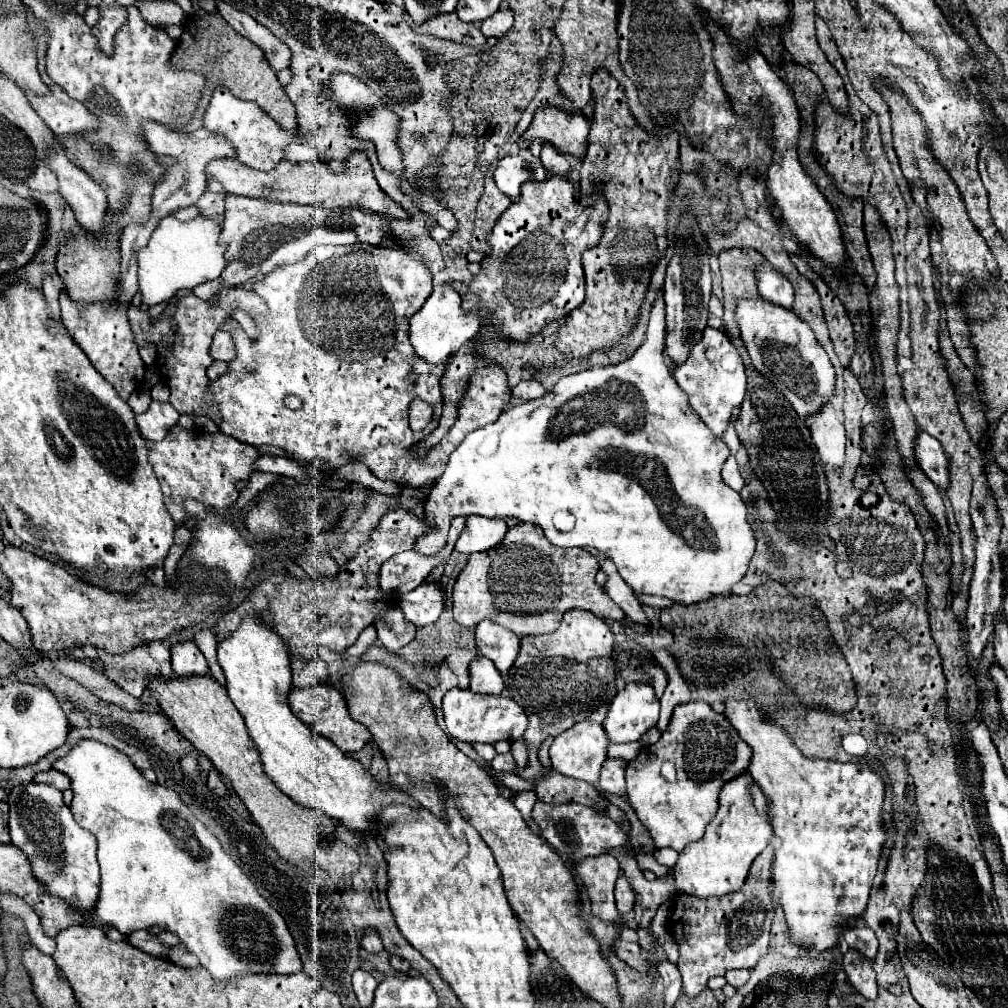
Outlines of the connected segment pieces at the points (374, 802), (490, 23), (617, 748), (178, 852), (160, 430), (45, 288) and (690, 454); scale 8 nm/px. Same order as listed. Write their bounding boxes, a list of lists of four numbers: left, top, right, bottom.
[[217,618,421,838],[481,8,513,38],[607,742,641,762],[53,740,301,982],[135,402,179,442],[42,276,61,322],[425,294,755,604]]

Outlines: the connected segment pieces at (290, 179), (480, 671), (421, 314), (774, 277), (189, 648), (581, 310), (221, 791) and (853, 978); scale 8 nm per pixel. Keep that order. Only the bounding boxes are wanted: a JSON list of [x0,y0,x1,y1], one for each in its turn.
[[207,150,409,220],[469,658,505,696],[409,282,481,364],[757,262,793,308],[171,640,209,676],[551,244,651,358],[207,770,227,796],[843,950,877,1000]]

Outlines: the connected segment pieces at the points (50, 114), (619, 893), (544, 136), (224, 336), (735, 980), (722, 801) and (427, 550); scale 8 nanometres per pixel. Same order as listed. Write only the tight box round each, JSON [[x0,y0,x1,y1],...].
[[25,86,99,134],[615,878,635,914],[525,106,589,158],[211,330,235,362],[725,970,749,988],[673,774,773,898],[413,530,447,556]]

